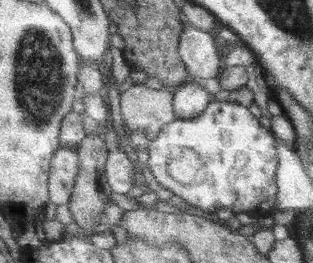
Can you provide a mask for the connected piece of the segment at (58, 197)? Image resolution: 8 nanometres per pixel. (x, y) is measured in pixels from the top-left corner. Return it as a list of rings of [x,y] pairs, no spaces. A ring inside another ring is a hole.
[[[64,146],[57,151],[50,174],[52,202],[57,206],[69,206],[73,202],[77,177],[81,172],[81,157],[78,148]]]

